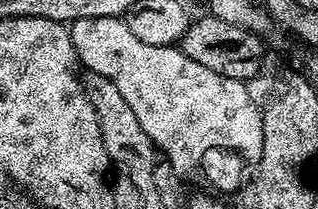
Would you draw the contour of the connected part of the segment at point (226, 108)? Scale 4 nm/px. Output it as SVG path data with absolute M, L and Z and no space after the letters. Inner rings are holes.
M122 17L75 19L69 24L68 30L77 62L83 63L86 71L95 71L113 81L157 150L170 158L175 172L181 173L186 167L197 168L204 157L209 156L206 154L217 147L223 147L226 151L239 151L243 155L241 158L246 161L260 159L264 145L263 108L250 96L246 88L249 86L243 80L212 73L212 69L192 61L192 57L188 57L177 46L144 45L144 41L140 41L140 37L135 37L132 29L128 29Z

